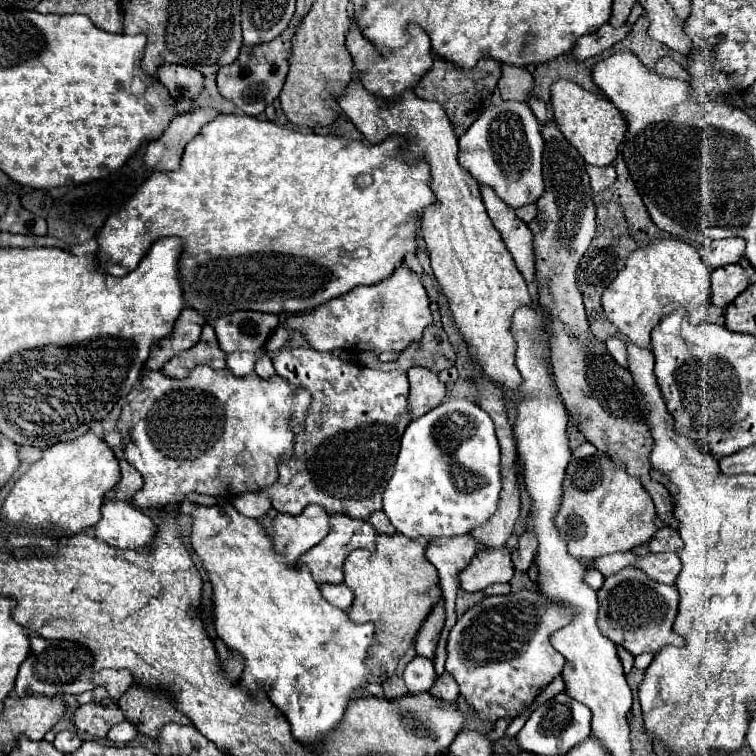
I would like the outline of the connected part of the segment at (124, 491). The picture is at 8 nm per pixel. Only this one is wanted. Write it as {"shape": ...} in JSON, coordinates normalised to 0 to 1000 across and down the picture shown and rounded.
{"shape":[[[151,594],[151,602],[153,602],[156,612],[159,612],[159,626],[161,626],[161,631],[159,631],[156,642],[153,642],[146,652],[140,652],[140,660],[172,663],[175,655],[188,644],[188,631],[185,631],[185,626],[183,626],[177,618],[169,615],[169,610],[164,607],[164,602],[161,602],[159,594]]]}

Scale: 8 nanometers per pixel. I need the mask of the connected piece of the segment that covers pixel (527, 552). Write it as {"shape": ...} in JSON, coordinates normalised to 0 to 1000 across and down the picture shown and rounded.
{"shape":[[[693,705],[677,729],[677,745],[680,745],[683,755],[696,758],[701,753],[704,742],[706,742],[706,710],[701,710],[701,705]]]}

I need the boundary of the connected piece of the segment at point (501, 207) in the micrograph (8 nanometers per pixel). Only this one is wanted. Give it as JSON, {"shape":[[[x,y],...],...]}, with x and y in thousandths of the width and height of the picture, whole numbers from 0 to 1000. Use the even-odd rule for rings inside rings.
{"shape":[[[635,245],[640,274],[653,295],[653,300],[661,306],[664,319],[669,329],[677,335],[683,356],[690,361],[696,374],[706,372],[706,324],[704,324],[704,306],[693,292],[688,292],[675,271],[669,271],[646,245]]]}

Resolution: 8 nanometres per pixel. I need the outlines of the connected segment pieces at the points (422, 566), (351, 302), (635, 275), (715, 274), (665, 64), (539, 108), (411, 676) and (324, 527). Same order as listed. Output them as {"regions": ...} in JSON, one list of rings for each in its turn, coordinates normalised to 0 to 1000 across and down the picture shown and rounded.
{"regions":[[[[500,705],[497,729],[471,726],[455,742],[455,771],[468,782],[468,798],[460,808],[460,816],[471,824],[497,824],[495,880],[489,880],[489,885],[495,885],[495,903],[505,903],[521,893],[524,877],[540,861],[574,800],[585,792],[577,753],[561,737],[563,724],[563,710],[537,713],[532,705]]],[[[526,353],[513,372],[503,372],[489,380],[471,380],[455,393],[439,396],[413,414],[384,419],[381,430],[392,438],[399,438],[410,459],[423,464],[452,462],[476,462],[476,464],[534,464],[545,451],[558,448],[558,438],[571,430],[571,417],[566,409],[563,382],[553,364],[540,353]]],[[[868,316],[854,327],[833,335],[828,353],[815,364],[802,388],[796,406],[804,422],[823,443],[847,459],[860,462],[860,438],[876,419],[894,409],[910,411],[913,427],[929,427],[939,403],[939,358],[931,351],[923,329],[899,316]]],[[[958,351],[940,361],[940,398],[950,406],[960,406],[989,380],[989,364],[981,351]]],[[[886,73],[876,75],[870,83],[868,83],[868,94],[873,94],[876,99],[886,99],[886,102],[894,102],[894,104],[905,104],[905,107],[913,107],[913,99],[902,91],[899,83],[894,83]]],[[[701,126],[698,139],[701,139],[701,144],[706,147],[706,152],[712,155],[714,163],[722,163],[725,160],[725,144],[722,144],[722,136],[720,134],[714,134],[709,126]]],[[[548,869],[534,885],[534,901],[537,901],[540,917],[550,919],[550,917],[569,914],[577,903],[577,890],[574,890],[571,874]]],[[[407,668],[394,684],[365,681],[360,692],[362,726],[376,734],[381,747],[389,747],[397,734],[421,721],[434,705],[434,684],[421,668]]]]}

